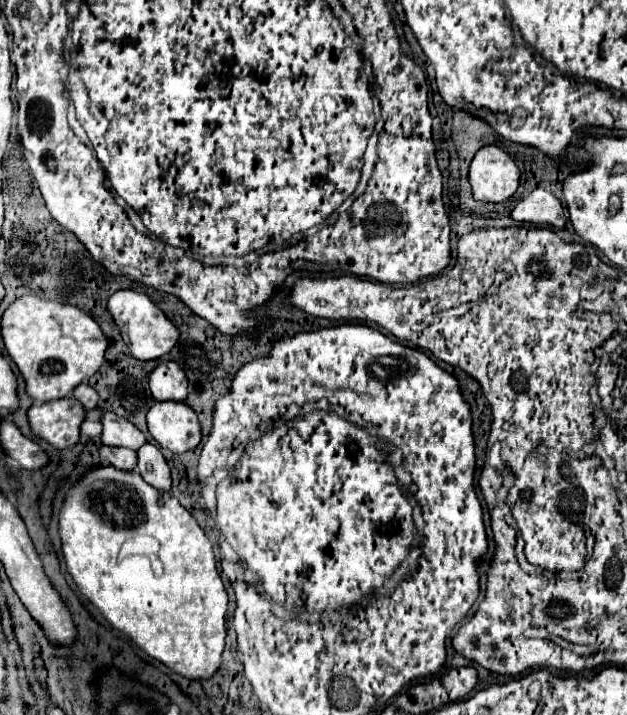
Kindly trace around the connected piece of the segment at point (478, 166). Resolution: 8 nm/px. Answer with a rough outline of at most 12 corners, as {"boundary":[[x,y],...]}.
{"boundary":[[483,146],[469,166],[473,198],[509,200],[517,164],[497,146]]}

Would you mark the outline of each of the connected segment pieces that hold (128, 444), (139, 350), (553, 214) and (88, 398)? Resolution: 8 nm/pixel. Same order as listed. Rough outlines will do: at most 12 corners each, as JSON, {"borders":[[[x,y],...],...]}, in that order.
{"borders":[[[113,412],[103,416],[105,446],[139,450],[143,432]],[[133,290],[109,298],[131,354],[143,362],[167,356],[177,326]],[[543,188],[523,198],[511,212],[517,222],[567,222],[561,202]],[[89,384],[75,388],[73,396],[93,410],[99,394]]]}

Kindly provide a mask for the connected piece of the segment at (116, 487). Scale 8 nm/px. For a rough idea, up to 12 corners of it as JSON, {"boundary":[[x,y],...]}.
{"boundary":[[99,466],[69,490],[69,574],[189,680],[219,670],[227,592],[177,498]]}

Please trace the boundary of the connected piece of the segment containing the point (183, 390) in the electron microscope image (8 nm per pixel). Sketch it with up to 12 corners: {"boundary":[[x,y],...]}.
{"boundary":[[163,360],[149,376],[157,402],[185,402],[187,376]]}

